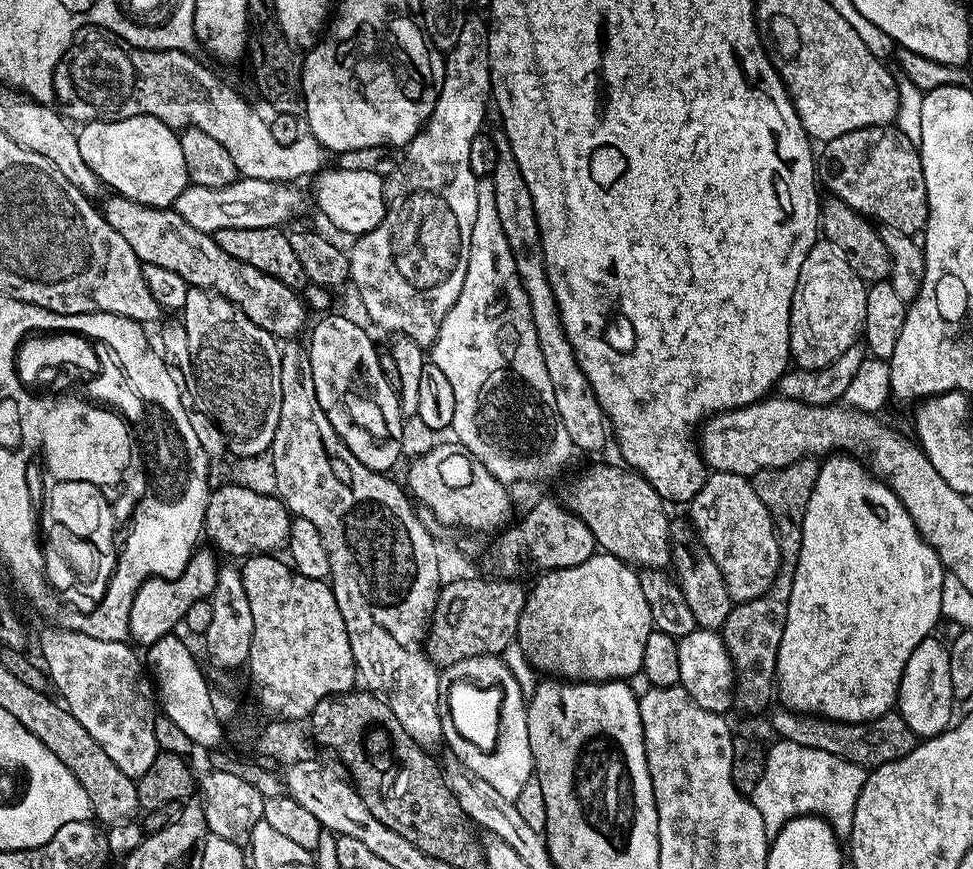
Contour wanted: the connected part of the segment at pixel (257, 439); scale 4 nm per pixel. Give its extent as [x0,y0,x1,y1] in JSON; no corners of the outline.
[182,287,282,458]

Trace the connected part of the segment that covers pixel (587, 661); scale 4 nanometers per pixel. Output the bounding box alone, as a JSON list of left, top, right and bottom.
[516,550,653,682]

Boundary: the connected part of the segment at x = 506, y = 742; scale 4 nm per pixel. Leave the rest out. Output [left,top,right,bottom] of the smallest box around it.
[438,656,534,800]

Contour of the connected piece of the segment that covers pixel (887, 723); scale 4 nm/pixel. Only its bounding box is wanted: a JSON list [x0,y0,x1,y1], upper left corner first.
[771,706,918,770]

